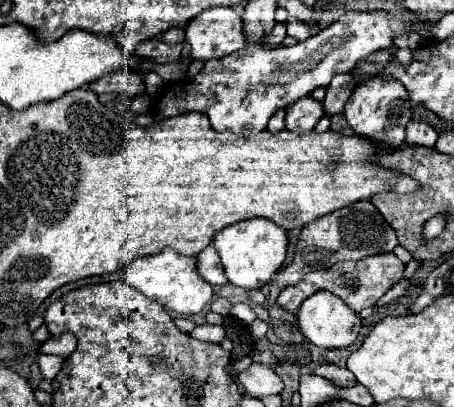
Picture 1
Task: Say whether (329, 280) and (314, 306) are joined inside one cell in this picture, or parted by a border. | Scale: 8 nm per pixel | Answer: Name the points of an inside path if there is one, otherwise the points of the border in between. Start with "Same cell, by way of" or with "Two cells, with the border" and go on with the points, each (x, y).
Two cells, with the border (295, 314), (297, 314), (304, 300), (322, 290), (330, 291), (333, 295), (337, 295), (358, 314)

